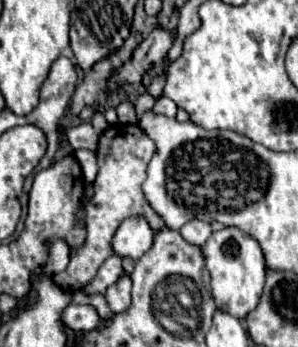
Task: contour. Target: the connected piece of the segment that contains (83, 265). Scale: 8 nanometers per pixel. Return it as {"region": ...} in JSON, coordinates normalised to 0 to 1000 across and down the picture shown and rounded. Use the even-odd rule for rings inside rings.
{"region":[[[376,357],[342,380],[322,432],[329,501],[309,530],[315,565],[289,588],[289,692],[275,709],[235,720],[228,772],[201,790],[181,790],[188,818],[201,818],[215,836],[255,841],[322,795],[336,761],[383,732],[369,697],[409,634],[477,617],[517,669],[550,657],[544,628],[503,599],[470,542],[477,524],[490,519],[490,478],[517,438],[523,438],[517,409],[456,357]]]}

